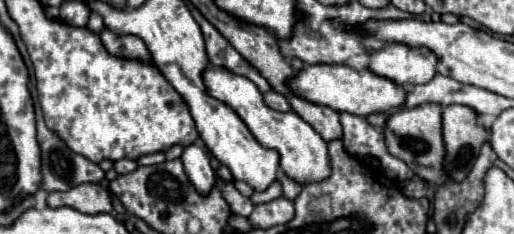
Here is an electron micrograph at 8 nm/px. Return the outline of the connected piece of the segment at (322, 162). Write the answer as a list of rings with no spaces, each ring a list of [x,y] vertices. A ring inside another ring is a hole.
[[[207,65],[207,69],[203,71],[203,83],[205,83],[205,89],[211,97],[229,105],[243,119],[243,123],[249,127],[253,137],[263,147],[279,151],[281,169],[291,179],[295,179],[297,183],[307,183],[307,181],[323,181],[331,175],[331,167],[329,167],[329,161],[327,161],[327,143],[295,111],[279,113],[279,111],[267,107],[263,103],[261,91],[255,87],[253,81],[249,81],[243,75],[235,75],[225,67]]]

